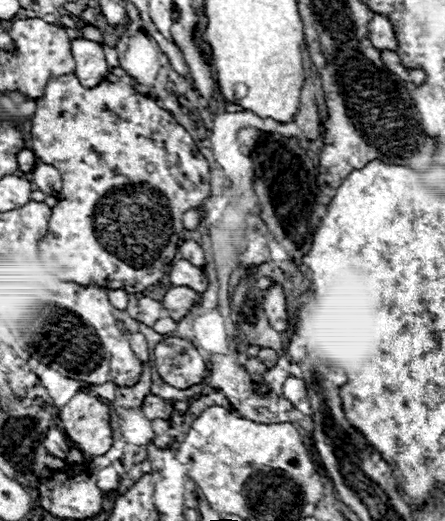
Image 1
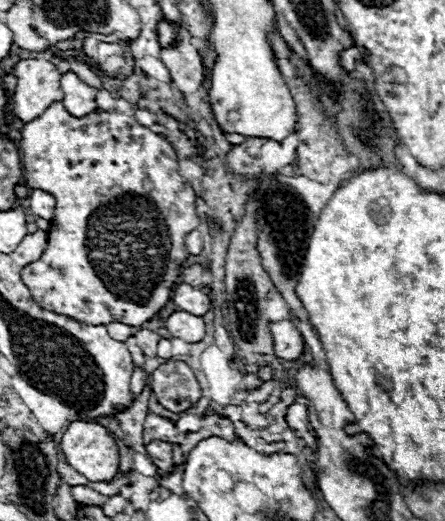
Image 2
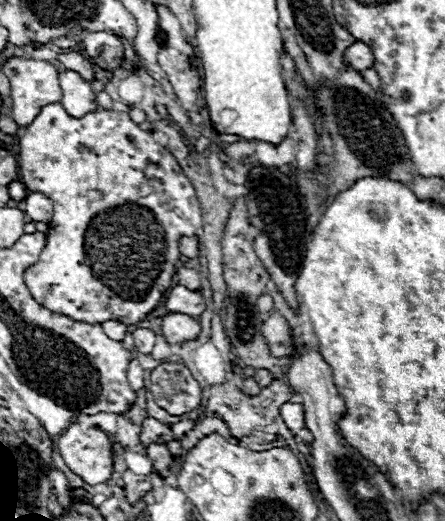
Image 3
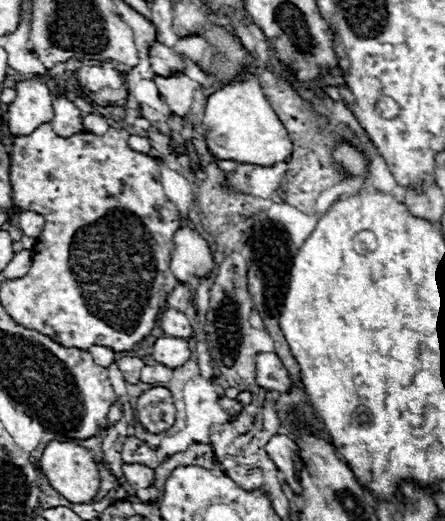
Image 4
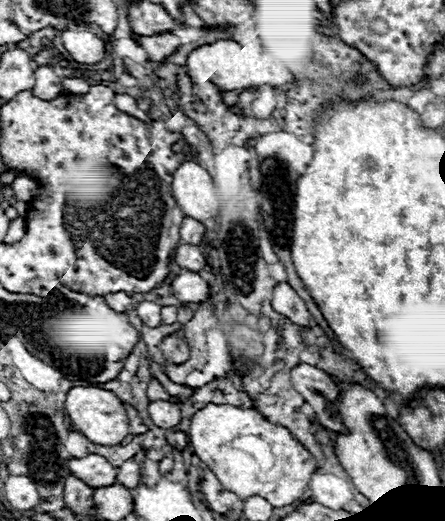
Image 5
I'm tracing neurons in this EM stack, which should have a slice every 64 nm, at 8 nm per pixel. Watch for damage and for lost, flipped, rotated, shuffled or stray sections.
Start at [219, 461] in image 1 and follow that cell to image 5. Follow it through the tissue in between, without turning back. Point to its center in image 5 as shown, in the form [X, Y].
[251, 457]

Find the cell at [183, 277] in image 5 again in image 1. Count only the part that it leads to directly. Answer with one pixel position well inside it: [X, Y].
[178, 301]

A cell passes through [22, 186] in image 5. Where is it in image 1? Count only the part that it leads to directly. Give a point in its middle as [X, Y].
[48, 179]

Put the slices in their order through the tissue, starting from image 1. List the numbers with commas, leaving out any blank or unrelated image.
1, 3, 2, 4, 5

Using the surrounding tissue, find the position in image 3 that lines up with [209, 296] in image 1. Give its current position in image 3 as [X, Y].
[201, 323]

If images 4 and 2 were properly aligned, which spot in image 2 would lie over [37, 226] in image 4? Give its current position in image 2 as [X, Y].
[53, 205]

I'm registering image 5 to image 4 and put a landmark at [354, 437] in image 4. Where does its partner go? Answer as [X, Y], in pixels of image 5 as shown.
[373, 358]

